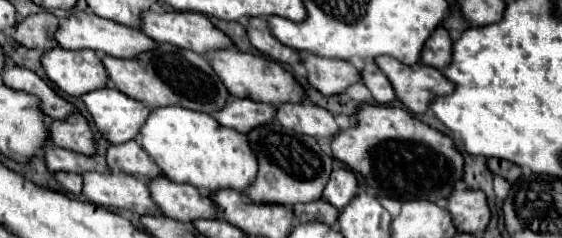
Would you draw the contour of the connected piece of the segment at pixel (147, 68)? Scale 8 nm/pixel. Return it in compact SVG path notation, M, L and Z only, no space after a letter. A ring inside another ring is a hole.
M156 43L154 49L140 53L134 59L118 59L104 55L102 65L106 67L108 79L118 91L144 103L150 109L164 105L180 105L186 109L212 113L222 109L224 103L230 99L230 93L214 75L212 67L202 59L202 55L168 43Z

